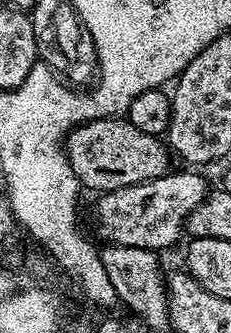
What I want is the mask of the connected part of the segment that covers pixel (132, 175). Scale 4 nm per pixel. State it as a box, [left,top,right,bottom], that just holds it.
[64,119,170,194]

